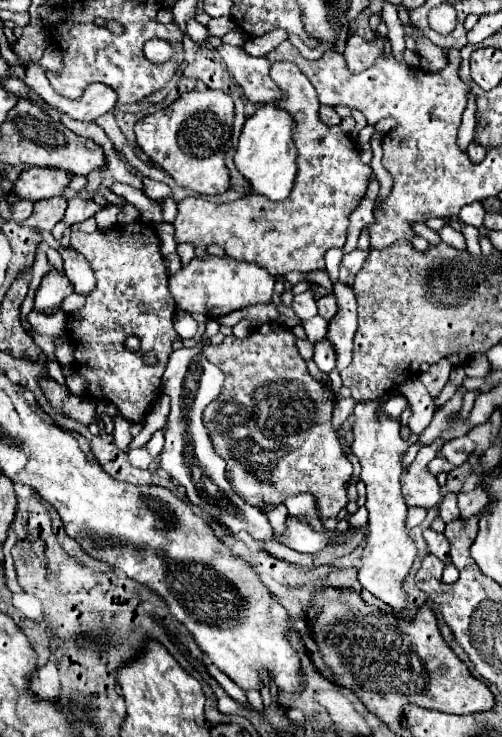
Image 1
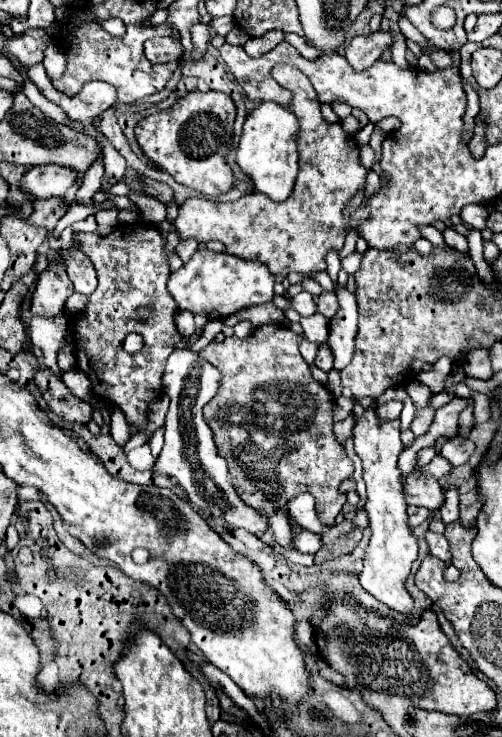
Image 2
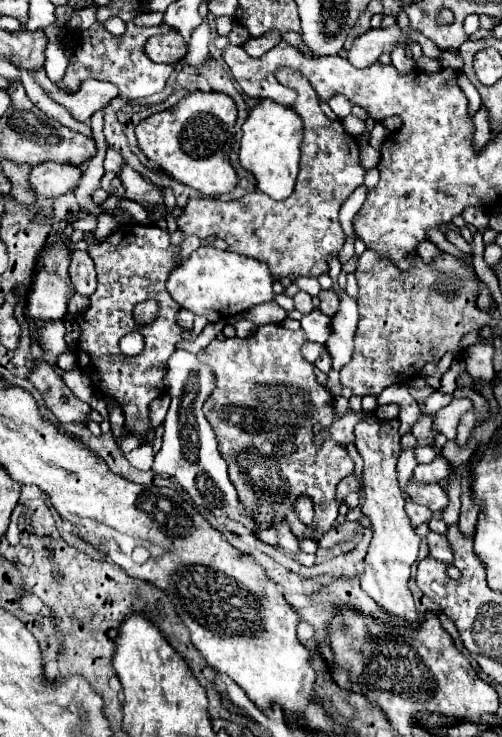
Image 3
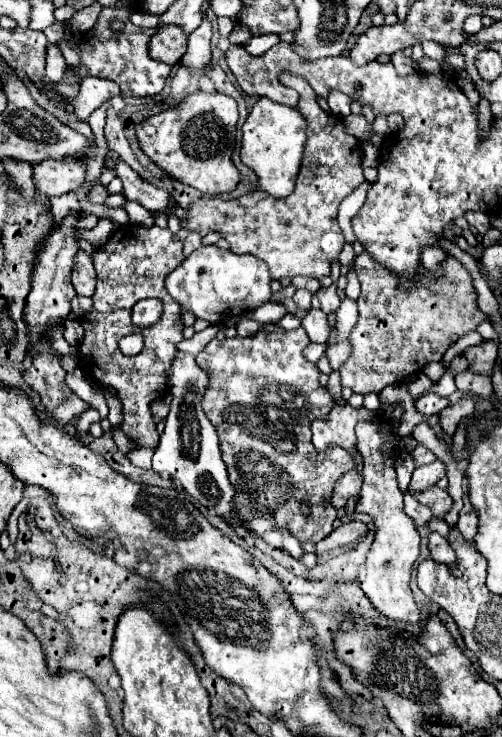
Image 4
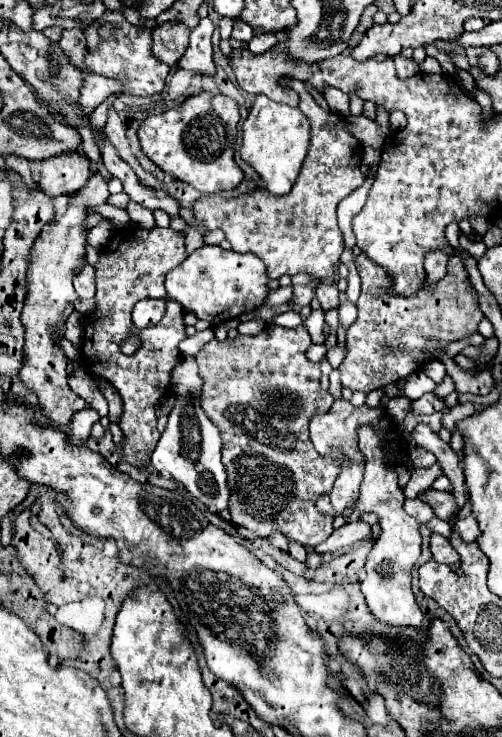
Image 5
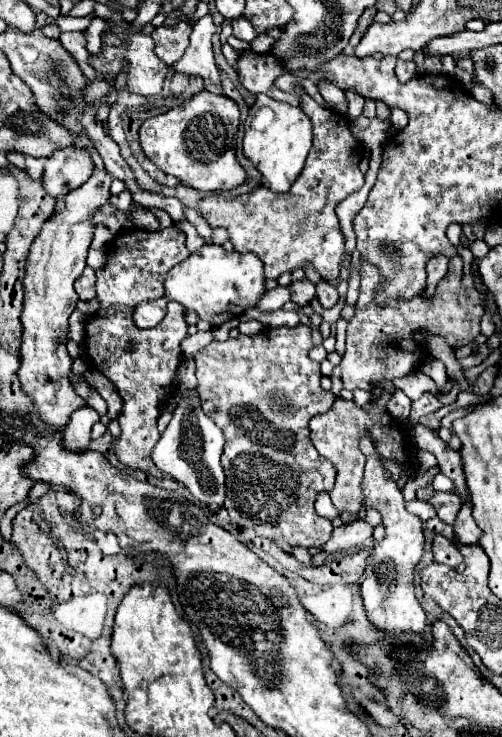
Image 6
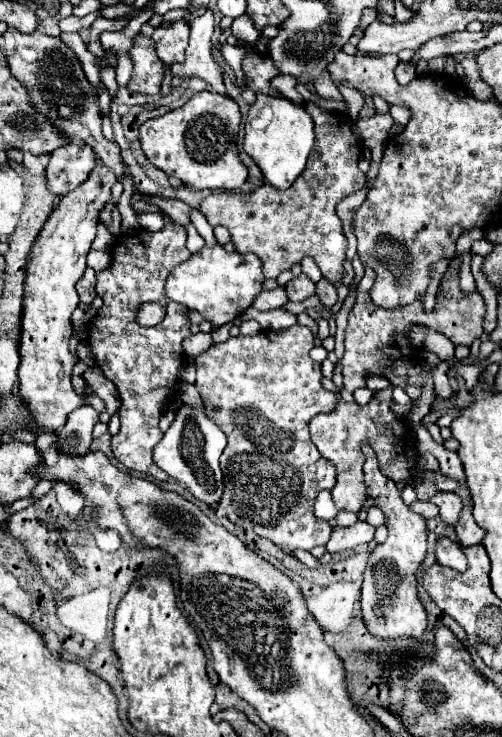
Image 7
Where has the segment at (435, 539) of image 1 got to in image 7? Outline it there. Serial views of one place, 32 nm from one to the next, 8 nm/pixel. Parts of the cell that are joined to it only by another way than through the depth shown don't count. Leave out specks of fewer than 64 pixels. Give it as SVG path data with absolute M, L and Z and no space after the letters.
M438 538L436 542L436 560L438 564L442 566L450 566L458 572L464 572L466 570L466 556L462 552L462 546L458 542L452 542L448 538Z

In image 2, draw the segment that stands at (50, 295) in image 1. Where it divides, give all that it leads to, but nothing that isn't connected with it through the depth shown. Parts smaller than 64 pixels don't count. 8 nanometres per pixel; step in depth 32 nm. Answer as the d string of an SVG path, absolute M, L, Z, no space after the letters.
M50 262L50 268L40 274L38 286L32 294L30 312L46 316L46 318L58 316L64 312L64 302L72 292L74 292L74 288L66 274L64 262L60 262L60 264Z

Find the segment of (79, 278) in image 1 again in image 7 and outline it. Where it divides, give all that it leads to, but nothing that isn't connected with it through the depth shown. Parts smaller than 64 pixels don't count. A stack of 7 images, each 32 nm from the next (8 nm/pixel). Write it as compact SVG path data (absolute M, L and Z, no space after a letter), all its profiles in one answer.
M86 268L84 276L76 282L76 292L78 292L78 296L80 296L80 302L90 304L90 302L96 298L94 284L96 284L96 272L94 272L92 268Z

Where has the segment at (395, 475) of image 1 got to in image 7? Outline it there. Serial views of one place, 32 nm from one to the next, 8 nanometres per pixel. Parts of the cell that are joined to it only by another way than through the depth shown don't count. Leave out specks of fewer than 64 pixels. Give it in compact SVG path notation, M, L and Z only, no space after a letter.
M362 444L362 452L366 454L364 464L364 484L368 488L366 496L374 500L374 506L378 506L384 512L388 538L384 544L378 544L370 558L368 566L364 570L364 582L362 582L362 612L368 630L378 638L402 638L412 636L418 642L426 644L424 630L426 630L426 610L418 600L416 592L416 572L426 556L426 520L420 514L414 514L402 500L400 490L396 488L394 480L384 476L380 472L376 454L368 444Z

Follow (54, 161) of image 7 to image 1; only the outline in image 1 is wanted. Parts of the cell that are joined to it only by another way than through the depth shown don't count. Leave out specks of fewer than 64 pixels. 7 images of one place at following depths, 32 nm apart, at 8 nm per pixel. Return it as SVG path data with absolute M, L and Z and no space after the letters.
M28 168L16 180L12 192L20 200L38 202L52 196L62 196L70 182L70 174L54 168Z

